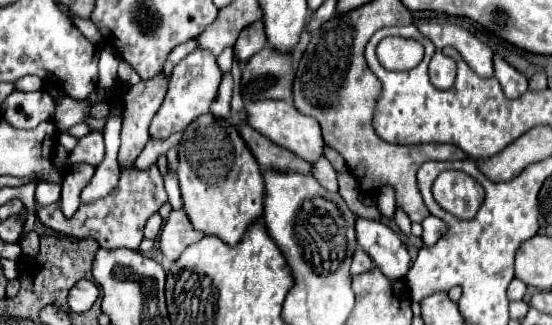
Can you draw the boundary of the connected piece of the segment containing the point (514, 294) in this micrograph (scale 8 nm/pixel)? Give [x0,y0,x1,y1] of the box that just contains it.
[507,279,527,301]

